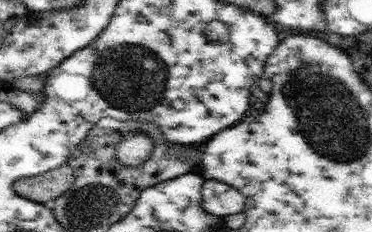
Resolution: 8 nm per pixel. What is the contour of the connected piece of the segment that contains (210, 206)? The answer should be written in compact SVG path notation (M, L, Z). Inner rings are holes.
M206 179L201 189L205 212L217 216L240 213L245 209L245 197L227 183Z

